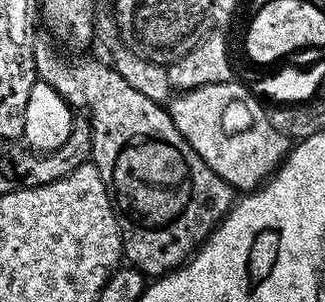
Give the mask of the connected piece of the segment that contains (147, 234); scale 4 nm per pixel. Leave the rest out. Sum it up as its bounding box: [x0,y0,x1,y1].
[35,47,233,278]

